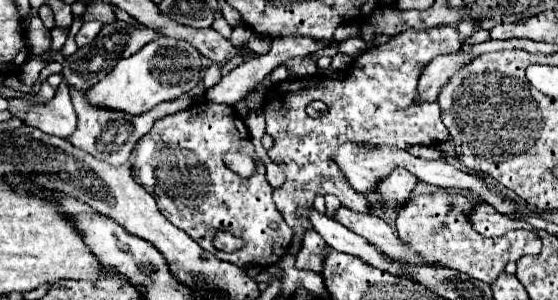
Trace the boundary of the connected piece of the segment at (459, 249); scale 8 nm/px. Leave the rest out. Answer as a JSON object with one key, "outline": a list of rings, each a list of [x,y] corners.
{"outline":[[[434,192],[412,196],[396,216],[398,238],[420,254],[430,264],[442,264],[468,276],[492,284],[506,268],[508,262],[516,262],[526,254],[538,254],[542,250],[540,238],[530,230],[510,230],[500,238],[486,238],[472,230],[470,210],[474,202],[458,192]]]}

